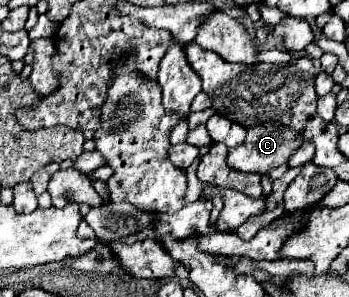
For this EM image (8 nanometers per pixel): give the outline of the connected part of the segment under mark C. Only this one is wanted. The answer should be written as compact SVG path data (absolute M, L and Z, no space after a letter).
M263 123L263 125L247 127L245 141L227 151L227 165L235 171L263 175L263 173L287 163L289 157L301 147L301 143L303 143L303 137L297 131L293 131L291 127L283 127L281 123Z

